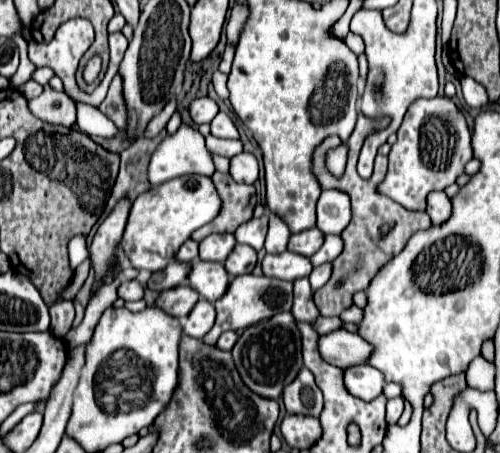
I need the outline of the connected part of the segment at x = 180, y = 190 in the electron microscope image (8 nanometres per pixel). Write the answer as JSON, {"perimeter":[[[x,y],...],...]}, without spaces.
{"perimeter":[[[188,174],[164,182],[140,194],[130,208],[130,218],[124,230],[124,244],[134,268],[158,272],[168,266],[178,254],[178,248],[192,236],[194,230],[210,224],[222,210],[222,198],[210,176]]]}

